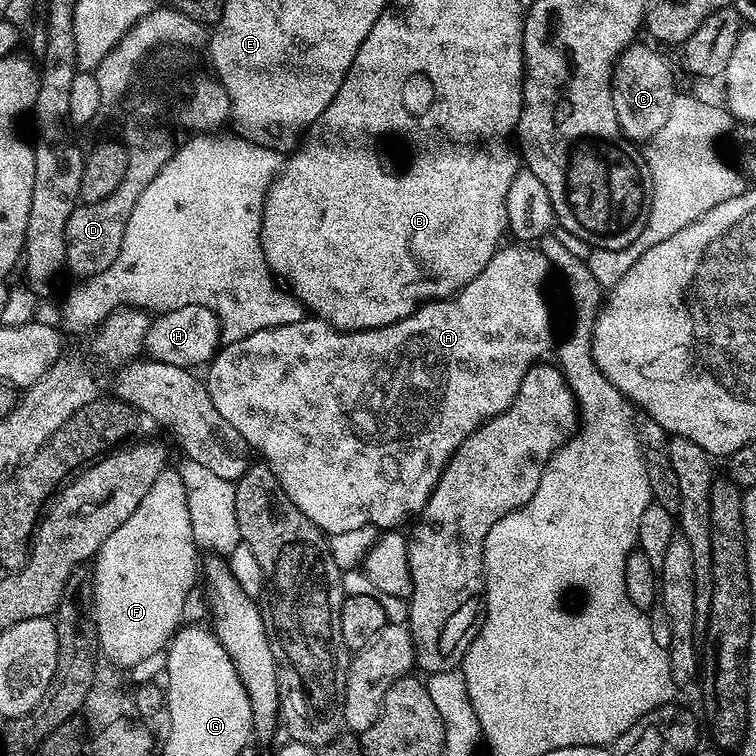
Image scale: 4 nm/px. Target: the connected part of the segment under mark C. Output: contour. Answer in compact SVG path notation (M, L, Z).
M633 42L630 47L624 49L612 66L614 114L618 114L618 122L622 126L622 130L633 142L647 142L651 140L654 134L658 134L658 130L662 130L666 118L670 118L672 99L678 94L678 88L672 81L672 68L664 61L663 54L640 43Z

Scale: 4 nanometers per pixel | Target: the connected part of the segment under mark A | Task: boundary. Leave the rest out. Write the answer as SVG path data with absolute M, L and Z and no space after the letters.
M513 243L513 248L501 246L486 262L486 270L466 285L461 292L446 300L429 300L420 305L415 312L402 318L396 324L384 328L363 328L360 332L346 332L335 328L319 318L305 318L290 326L278 326L258 330L233 344L224 344L207 365L206 383L208 393L214 402L214 408L238 434L247 442L249 449L261 452L263 463L271 468L280 479L280 485L286 490L290 502L306 514L329 537L344 531L358 530L372 525L377 530L392 530L403 520L411 521L426 506L442 470L448 459L466 442L473 430L485 420L502 414L514 402L522 386L526 370L541 359L540 356L552 344L552 312L548 309L548 300L544 297L544 287L548 284L550 265L546 257L536 246Z

